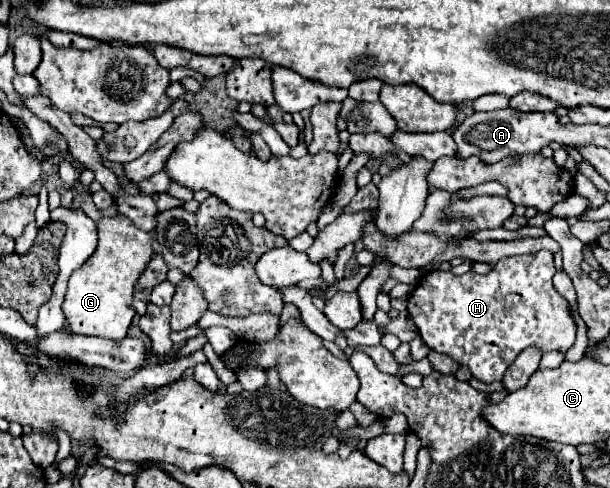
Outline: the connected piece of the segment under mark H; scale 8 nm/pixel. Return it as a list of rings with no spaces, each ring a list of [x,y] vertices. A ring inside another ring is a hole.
[[[549,250],[523,256],[505,256],[485,276],[475,272],[455,276],[451,270],[433,270],[419,280],[407,298],[407,312],[429,350],[451,356],[459,366],[467,366],[469,372],[481,382],[497,382],[513,360],[529,346],[535,346],[541,352],[567,352],[573,346],[575,322],[569,314],[567,300],[553,286],[553,274],[555,266]]]

